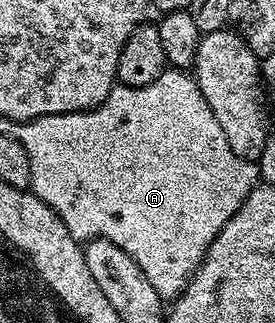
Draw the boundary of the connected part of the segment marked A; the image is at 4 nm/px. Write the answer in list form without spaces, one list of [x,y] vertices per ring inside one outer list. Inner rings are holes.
[[[172,67],[166,68],[165,73],[159,75],[159,79],[143,87],[131,87],[120,83],[114,85],[107,99],[103,99],[103,103],[99,103],[94,109],[63,115],[43,115],[20,122],[16,129],[16,139],[23,143],[23,151],[27,151],[27,160],[31,163],[31,192],[57,212],[59,219],[63,219],[63,227],[67,227],[67,231],[71,231],[71,235],[77,241],[84,243],[102,237],[115,243],[115,247],[123,247],[123,251],[127,251],[127,255],[131,255],[131,259],[139,263],[143,275],[147,275],[151,287],[155,287],[162,299],[175,299],[185,290],[193,277],[193,272],[201,265],[206,251],[219,235],[219,231],[223,231],[223,227],[235,215],[235,211],[243,207],[250,191],[259,185],[258,162],[243,159],[235,155],[235,151],[231,151],[231,143],[227,143],[227,135],[223,135],[223,127],[219,127],[219,119],[215,119],[215,111],[207,107],[207,99],[203,99],[203,91],[199,91],[196,76]]]

